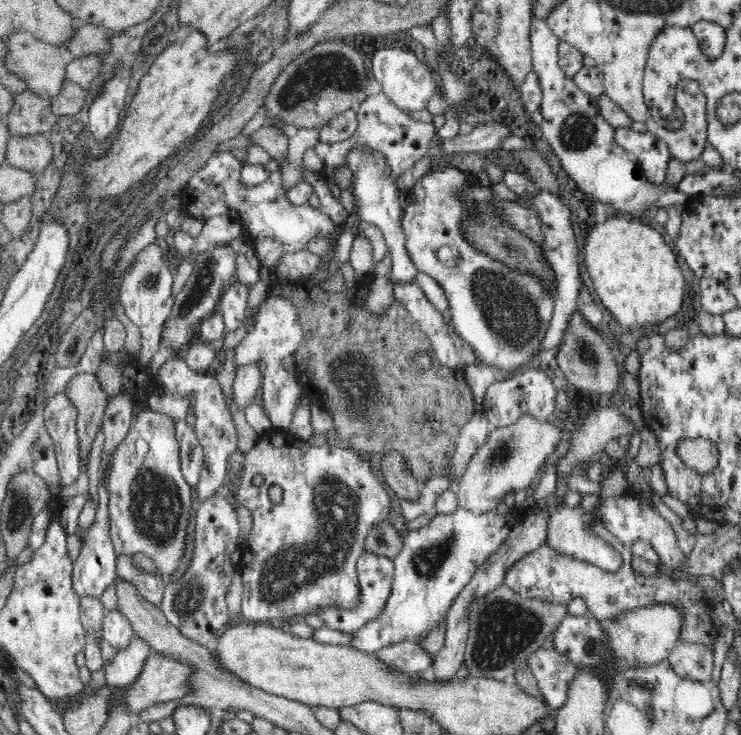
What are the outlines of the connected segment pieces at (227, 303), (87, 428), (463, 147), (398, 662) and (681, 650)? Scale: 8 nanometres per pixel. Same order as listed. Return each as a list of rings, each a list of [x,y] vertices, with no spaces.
[[[235,280],[222,292],[219,313],[222,314],[227,331],[234,332],[240,325],[245,324],[250,288],[251,286]]]
[[[76,374],[65,391],[68,401],[77,408],[76,430],[79,442],[79,459],[82,468],[89,462],[90,449],[102,416],[108,404],[107,395],[101,390],[95,375]]]
[[[488,124],[478,126],[465,135],[455,135],[453,138],[440,139],[443,154],[468,154],[469,152],[492,151],[501,148],[501,140],[509,136],[508,126],[502,124]]]
[[[405,640],[392,643],[375,652],[379,662],[387,668],[395,668],[404,673],[428,673],[434,654],[428,654],[416,641]]]
[[[679,640],[667,660],[678,676],[700,682],[711,679],[713,651],[703,644]]]

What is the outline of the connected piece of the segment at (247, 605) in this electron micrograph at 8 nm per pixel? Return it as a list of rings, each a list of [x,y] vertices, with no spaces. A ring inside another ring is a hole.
[[[273,429],[268,430],[265,434],[259,435],[256,439],[255,446],[251,451],[247,452],[244,458],[245,462],[241,479],[238,481],[238,486],[235,487],[234,491],[237,492],[239,503],[251,510],[254,526],[251,528],[248,539],[244,540],[241,544],[242,556],[238,562],[238,571],[243,584],[241,618],[247,622],[255,621],[263,624],[275,624],[278,622],[279,624],[283,624],[303,617],[307,613],[321,612],[327,607],[352,609],[354,606],[358,606],[358,602],[360,602],[360,585],[358,585],[356,566],[359,556],[365,551],[364,539],[368,536],[368,532],[374,530],[378,524],[382,524],[382,522],[387,520],[391,508],[389,491],[384,489],[384,486],[376,477],[377,468],[374,460],[342,444],[327,442],[322,447],[317,447],[316,444],[310,444],[304,439],[294,438],[292,432],[289,430]],[[254,474],[263,474],[264,484],[262,486],[256,487],[252,483]],[[272,484],[278,484],[280,488],[283,488],[283,499],[281,503],[274,503],[270,499],[270,495],[268,495],[268,490],[270,490]]]

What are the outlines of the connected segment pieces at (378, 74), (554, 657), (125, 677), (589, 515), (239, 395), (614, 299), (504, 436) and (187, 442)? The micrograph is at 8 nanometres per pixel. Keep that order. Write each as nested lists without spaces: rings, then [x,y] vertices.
[[[378,44],[371,60],[371,76],[382,84],[382,92],[400,109],[407,112],[420,112],[427,108],[428,102],[436,92],[434,75],[430,73],[428,64],[422,63],[411,52],[386,48]]]
[[[542,645],[522,662],[538,681],[542,699],[551,710],[562,708],[568,696],[568,686],[574,680],[576,664],[568,657],[560,655],[554,647]]]
[[[134,633],[128,646],[113,656],[110,665],[105,665],[105,684],[113,686],[115,690],[126,690],[142,672],[144,660],[152,653],[148,641]]]
[[[585,494],[582,501],[574,507],[569,507],[567,504],[562,506],[552,506],[548,508],[548,513],[551,514],[549,517],[550,523],[549,528],[546,530],[546,543],[560,551],[562,555],[570,555],[578,558],[582,561],[588,561],[594,566],[601,569],[609,570],[610,572],[616,572],[622,564],[622,557],[620,553],[614,549],[610,542],[604,541],[598,538],[593,530],[589,530],[594,522],[595,515],[594,510],[597,510],[600,503],[598,503],[598,494]]]
[[[260,362],[237,366],[236,378],[234,380],[234,404],[238,408],[248,408],[252,401],[259,396],[262,384],[264,366]]]
[[[622,215],[608,218],[602,224],[600,222],[594,224],[588,233],[584,254],[594,289],[602,299],[604,307],[612,313],[620,326],[630,330],[645,325],[652,328],[681,310],[686,282],[684,274],[678,266],[676,254],[666,244],[661,232],[644,224],[644,220]]]
[[[530,413],[523,414],[508,426],[490,429],[484,444],[470,457],[466,470],[453,493],[458,506],[467,512],[484,514],[495,511],[508,492],[527,490],[546,466],[546,460],[560,444],[562,429],[550,421],[540,421]]]
[[[185,419],[175,421],[176,438],[179,441],[181,471],[191,487],[195,487],[204,468],[203,446],[199,443],[195,428]]]

